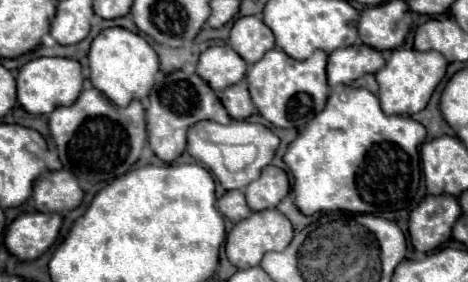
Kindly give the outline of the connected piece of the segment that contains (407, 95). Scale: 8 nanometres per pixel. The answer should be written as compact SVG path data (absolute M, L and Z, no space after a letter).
M404 48L394 50L386 66L376 72L376 82L380 86L378 98L382 104L382 110L386 114L404 114L404 116L412 116L424 110L434 88L444 78L446 66L448 66L446 58L436 50L428 50L428 52L404 50Z

